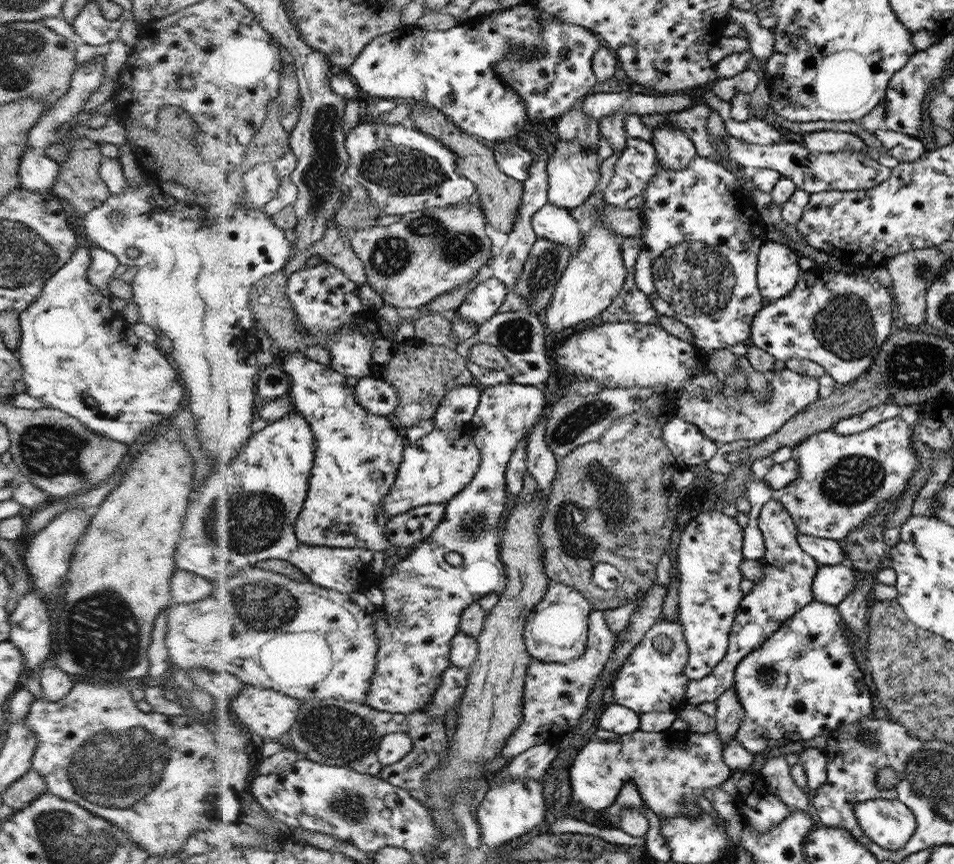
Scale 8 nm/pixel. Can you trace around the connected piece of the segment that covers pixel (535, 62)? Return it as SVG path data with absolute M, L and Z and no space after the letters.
M542 12L541 15L540 36L545 42L543 52L529 54L525 46L513 44L505 58L498 62L496 70L498 76L525 102L529 122L536 126L540 122L545 127L588 96L588 92L597 82L592 65L593 54L603 43L592 31L584 29L584 26L571 24Z

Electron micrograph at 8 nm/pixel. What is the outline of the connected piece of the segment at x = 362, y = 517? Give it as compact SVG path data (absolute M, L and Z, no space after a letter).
M296 351L282 358L284 370L293 382L290 396L295 400L295 408L313 426L318 439L317 462L313 470L311 489L305 510L297 522L298 538L310 546L338 548L363 548L388 552L394 547L387 535L392 518L386 516L385 500L393 492L397 478L405 461L408 439L398 431L399 423L394 415L378 416L366 410L358 402L355 386L346 384L346 376L332 365L310 360L309 356Z

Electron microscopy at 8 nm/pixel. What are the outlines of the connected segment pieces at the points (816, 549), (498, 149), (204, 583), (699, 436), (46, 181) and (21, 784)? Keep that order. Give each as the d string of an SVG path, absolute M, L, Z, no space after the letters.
M800 535L797 541L800 548L815 558L820 565L834 566L844 564L847 560L844 546L834 539Z
M511 139L496 143L491 149L495 151L497 165L503 172L522 182L528 178L532 152L528 152L526 147Z
M176 567L170 581L172 603L198 602L212 592L211 580Z
M678 414L665 422L664 441L677 463L689 466L706 464L720 446L694 423L680 418Z
M25 148L18 169L19 184L30 192L53 194L60 165L41 151Z
M30 768L18 781L15 781L4 793L2 800L4 804L13 808L14 811L26 808L31 802L34 802L42 793L46 793L46 780Z

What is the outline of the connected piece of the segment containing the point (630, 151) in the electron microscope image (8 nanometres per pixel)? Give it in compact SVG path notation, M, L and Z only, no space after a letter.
M628 138L626 148L615 164L614 176L605 188L603 194L607 204L614 206L625 206L631 198L642 195L649 186L649 182L657 176L657 153L656 147L645 140Z

